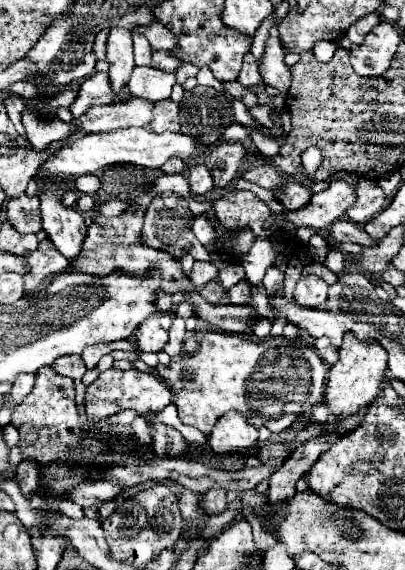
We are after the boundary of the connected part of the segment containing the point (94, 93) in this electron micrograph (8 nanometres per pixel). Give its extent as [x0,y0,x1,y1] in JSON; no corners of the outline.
[70,72,130,116]

